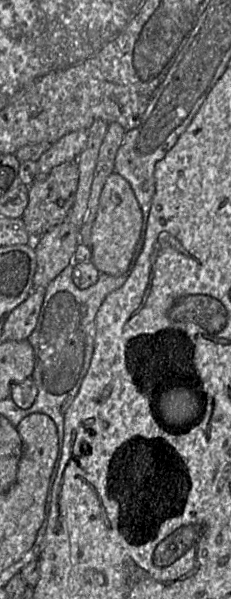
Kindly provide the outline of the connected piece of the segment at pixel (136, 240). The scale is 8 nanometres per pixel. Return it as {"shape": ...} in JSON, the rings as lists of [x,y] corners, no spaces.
{"shape":[[[110,174],[103,186],[91,229],[91,263],[99,272],[108,275],[128,275],[142,250],[144,235],[145,220],[130,184],[119,174]]]}

